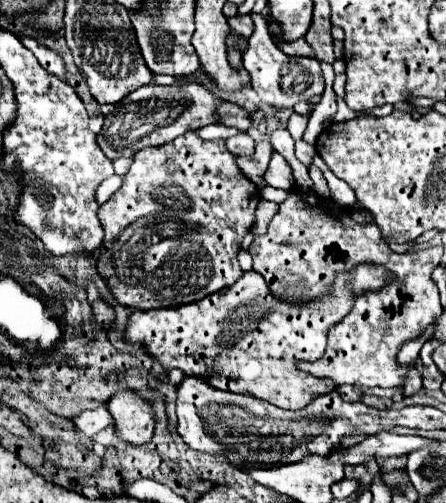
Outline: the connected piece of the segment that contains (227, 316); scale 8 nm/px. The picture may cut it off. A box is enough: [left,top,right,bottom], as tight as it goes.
[123,263,395,409]

